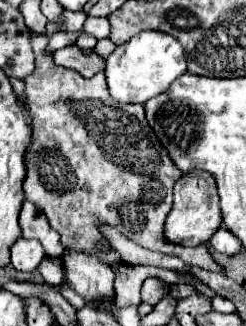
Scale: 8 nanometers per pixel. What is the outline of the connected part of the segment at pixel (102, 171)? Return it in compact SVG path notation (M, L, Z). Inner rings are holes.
M29 29L33 53L35 53L35 71L23 79L25 91L19 97L19 105L31 115L31 145L25 151L25 199L35 203L49 219L51 227L61 235L61 245L65 251L83 253L87 257L97 257L111 267L113 261L121 261L121 255L111 247L107 237L101 231L101 225L117 229L127 239L135 241L141 247L159 251L165 255L175 255L189 265L199 269L227 275L225 267L219 265L207 249L207 243L199 243L191 249L175 249L175 243L169 243L163 235L165 217L171 211L173 203L173 183L183 175L171 161L167 149L159 143L157 135L145 119L143 105L117 103L111 99L105 83L105 73L97 73L91 79L85 79L73 69L55 65L53 57L47 53L49 37L39 35ZM63 169L71 171L77 179L73 189L63 187Z

